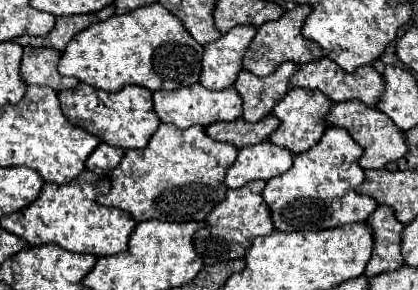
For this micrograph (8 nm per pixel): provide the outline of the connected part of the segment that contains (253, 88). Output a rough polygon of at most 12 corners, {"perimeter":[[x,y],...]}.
{"perimeter":[[288,61],[268,77],[242,71],[236,91],[250,123],[270,115],[290,89],[298,63]]}

